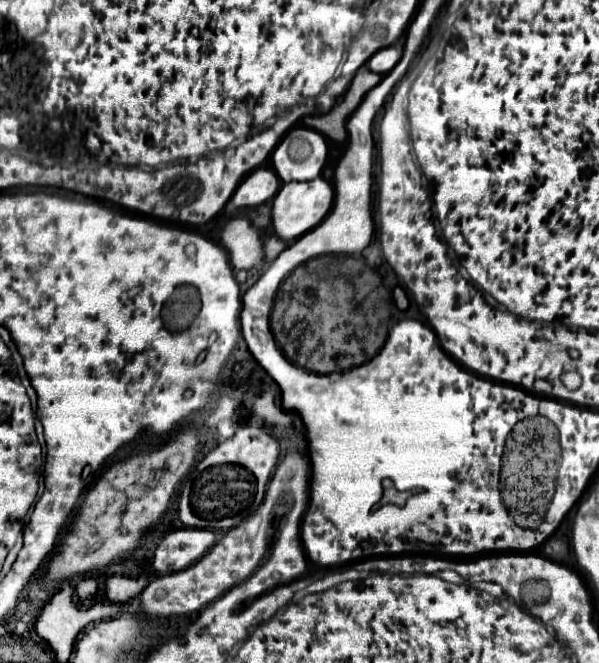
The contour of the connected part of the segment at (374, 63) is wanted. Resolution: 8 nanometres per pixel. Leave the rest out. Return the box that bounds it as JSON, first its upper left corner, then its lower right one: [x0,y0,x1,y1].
[366,38,404,74]

